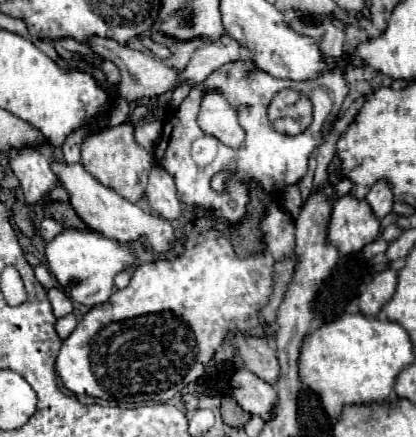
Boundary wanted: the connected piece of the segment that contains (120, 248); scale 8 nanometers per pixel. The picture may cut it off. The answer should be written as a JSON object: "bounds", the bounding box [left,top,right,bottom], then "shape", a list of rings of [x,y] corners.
{"bounds":[45,229,135,307],"shape":[[[65,229],[55,239],[51,239],[45,247],[45,259],[49,271],[55,275],[61,289],[73,301],[87,307],[105,303],[111,297],[115,275],[133,265],[135,261],[129,245],[107,239],[97,231],[79,231],[79,229]]]}

